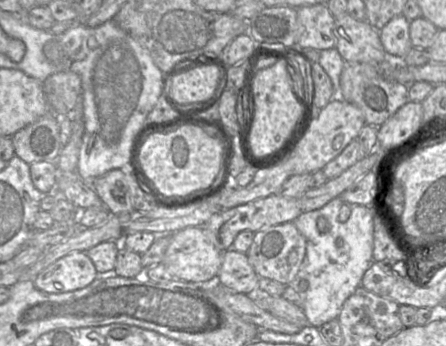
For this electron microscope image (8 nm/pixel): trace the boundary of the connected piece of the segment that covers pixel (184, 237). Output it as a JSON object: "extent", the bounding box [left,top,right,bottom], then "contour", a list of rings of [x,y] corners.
{"extent":[161,227,223,282],"contour":[[[186,227],[171,235],[161,263],[173,279],[214,282],[223,252],[208,240],[202,227]]]}

